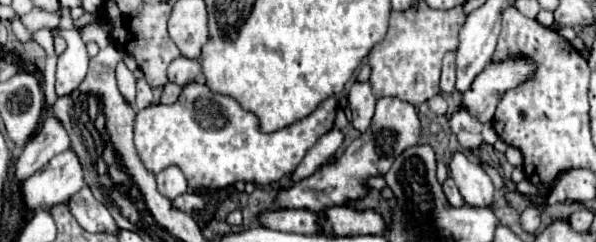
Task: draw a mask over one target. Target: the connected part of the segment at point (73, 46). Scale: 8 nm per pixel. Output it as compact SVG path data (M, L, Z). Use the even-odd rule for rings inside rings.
M53 29L53 35L59 35L67 41L67 51L59 55L57 63L57 95L69 95L87 75L89 57L81 35L75 29Z

